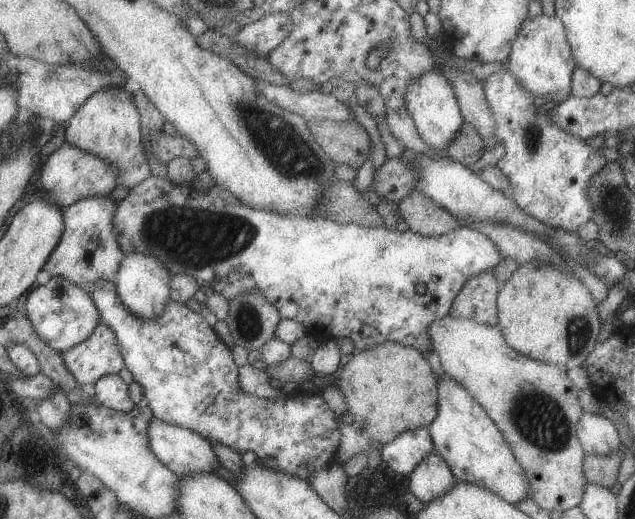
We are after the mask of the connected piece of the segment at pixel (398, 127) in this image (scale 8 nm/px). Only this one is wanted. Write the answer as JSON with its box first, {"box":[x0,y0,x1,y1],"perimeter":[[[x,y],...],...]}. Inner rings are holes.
{"box":[385,108,447,160],"perimeter":[[[407,108],[387,110],[385,122],[387,122],[387,126],[389,126],[391,136],[401,144],[403,150],[409,150],[409,152],[415,152],[415,154],[423,154],[423,156],[431,156],[431,158],[435,158],[435,160],[447,158],[445,152],[435,150],[435,148],[431,148],[429,144],[425,144],[425,142],[421,140],[421,136],[417,134],[415,122],[413,122],[411,114],[407,112]]]}

